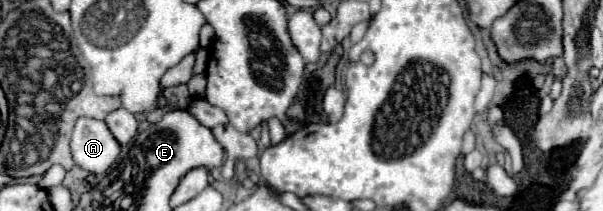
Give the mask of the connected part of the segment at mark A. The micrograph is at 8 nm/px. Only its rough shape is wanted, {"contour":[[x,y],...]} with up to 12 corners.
{"contour":[[81,118],[71,138],[75,164],[106,174],[121,144],[103,120]]}

